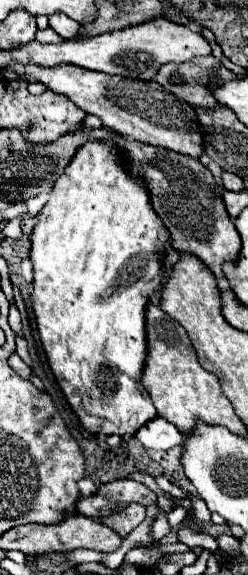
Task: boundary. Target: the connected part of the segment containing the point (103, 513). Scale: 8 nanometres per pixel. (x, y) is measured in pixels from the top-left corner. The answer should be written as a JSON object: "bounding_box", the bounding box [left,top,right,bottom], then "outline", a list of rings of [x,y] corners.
{"bounding_box":[76,479,156,517],"outline":[[[120,479],[106,485],[100,485],[100,493],[86,499],[80,497],[76,509],[84,513],[86,517],[108,517],[112,511],[126,507],[128,503],[140,503],[144,507],[156,503],[156,493],[152,493],[142,483],[136,483],[132,479]]]}

